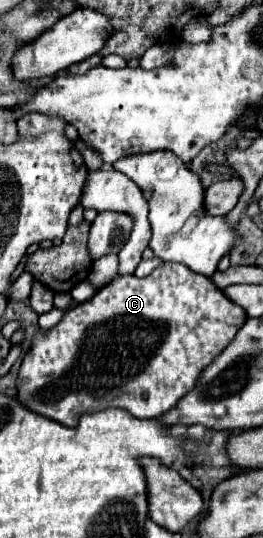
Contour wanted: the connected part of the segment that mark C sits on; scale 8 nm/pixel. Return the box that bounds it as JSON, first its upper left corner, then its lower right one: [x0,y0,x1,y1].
[18,263,246,427]

